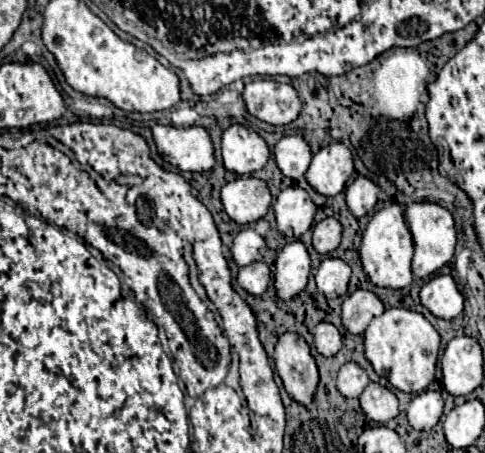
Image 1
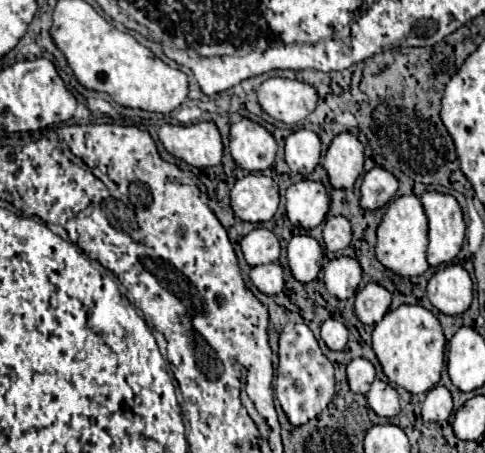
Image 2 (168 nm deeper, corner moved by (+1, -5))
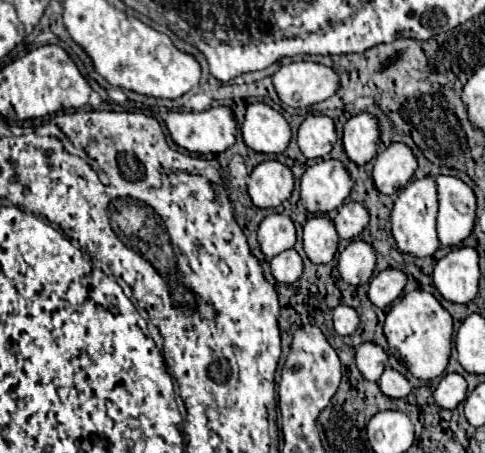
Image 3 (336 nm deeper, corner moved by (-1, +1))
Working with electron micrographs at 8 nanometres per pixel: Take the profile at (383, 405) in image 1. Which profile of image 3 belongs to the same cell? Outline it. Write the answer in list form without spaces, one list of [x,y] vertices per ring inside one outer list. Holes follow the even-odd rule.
[[[386,368],[378,384],[380,384],[380,390],[382,390],[386,396],[390,396],[390,398],[404,398],[404,396],[408,396],[410,390],[412,390],[412,386],[410,386],[410,382],[406,380],[406,376],[404,376],[402,372],[394,370],[394,368]]]

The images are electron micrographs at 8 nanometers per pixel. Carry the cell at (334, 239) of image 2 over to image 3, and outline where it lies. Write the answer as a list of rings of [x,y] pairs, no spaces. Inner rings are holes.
[[[346,202],[344,206],[338,208],[338,216],[334,218],[340,238],[346,240],[356,238],[368,226],[368,222],[370,222],[370,214],[360,202]]]

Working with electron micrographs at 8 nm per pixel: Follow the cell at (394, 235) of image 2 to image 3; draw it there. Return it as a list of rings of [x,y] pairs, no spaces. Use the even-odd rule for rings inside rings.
[[[426,176],[408,182],[406,188],[398,194],[390,216],[392,236],[402,252],[410,252],[414,256],[432,256],[438,250],[440,242],[436,234],[436,212],[438,212],[438,192],[436,192],[434,178]]]

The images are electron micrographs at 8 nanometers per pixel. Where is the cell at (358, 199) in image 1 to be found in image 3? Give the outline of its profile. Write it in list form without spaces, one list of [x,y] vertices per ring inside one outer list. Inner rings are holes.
[[[394,142],[376,156],[374,184],[382,194],[396,194],[410,182],[416,168],[418,162],[412,148],[402,142]]]

